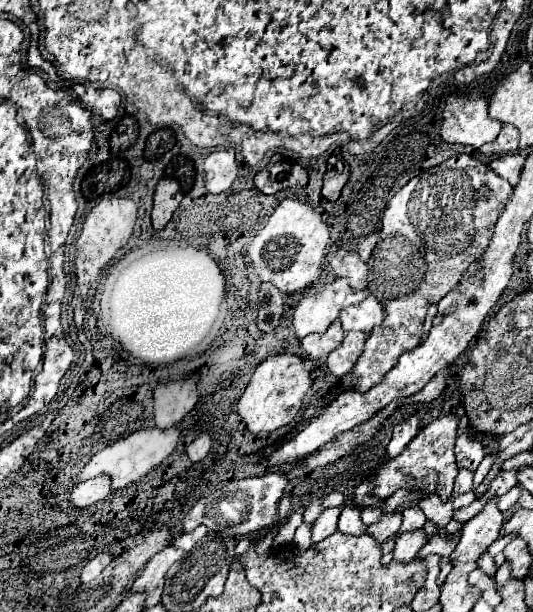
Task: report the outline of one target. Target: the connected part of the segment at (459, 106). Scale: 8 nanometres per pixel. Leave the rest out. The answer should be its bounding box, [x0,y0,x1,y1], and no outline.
[441,96,501,148]

